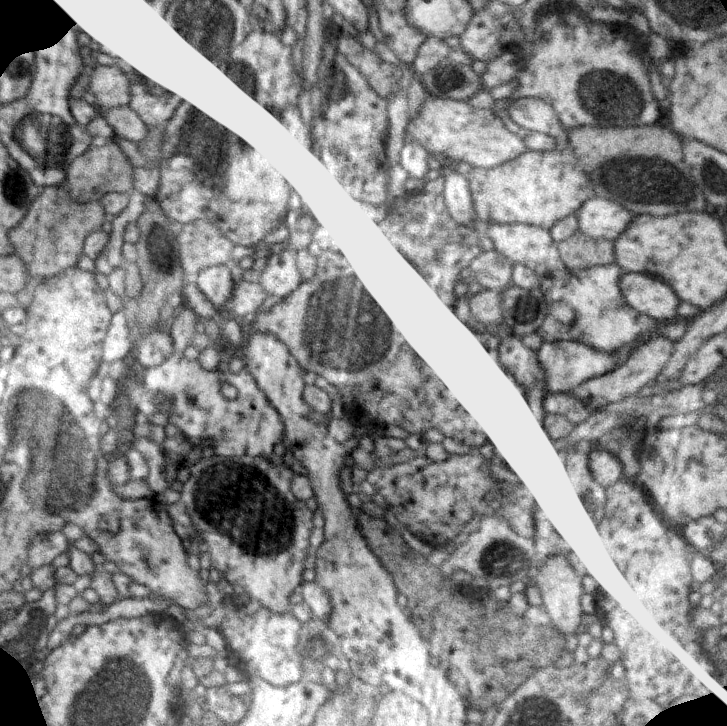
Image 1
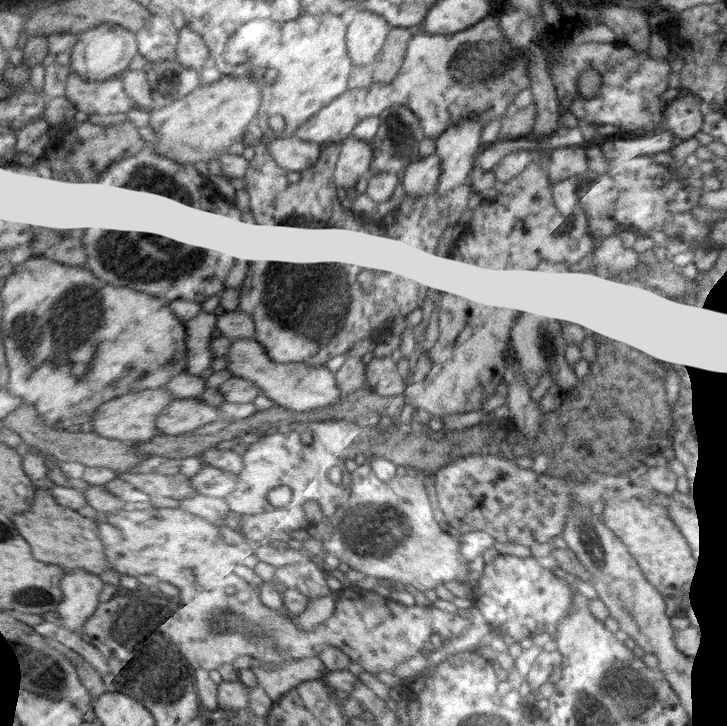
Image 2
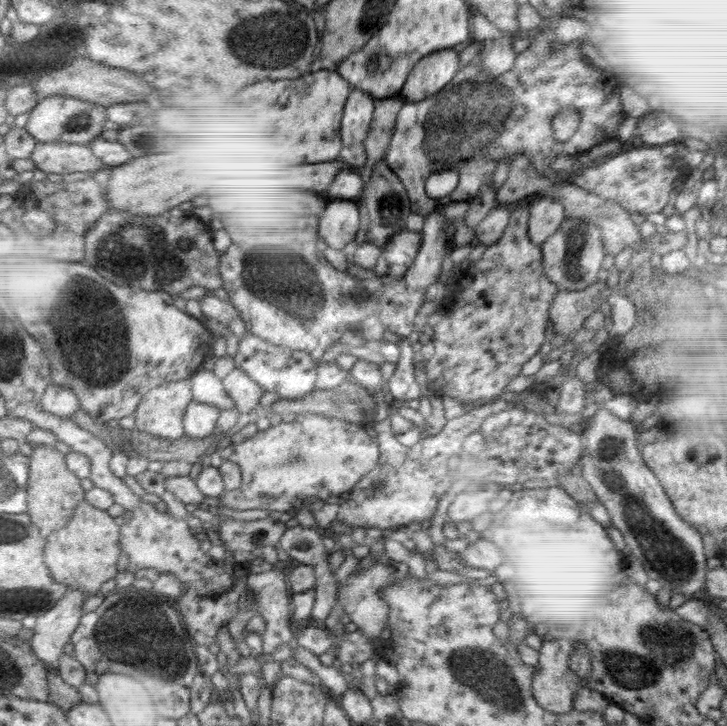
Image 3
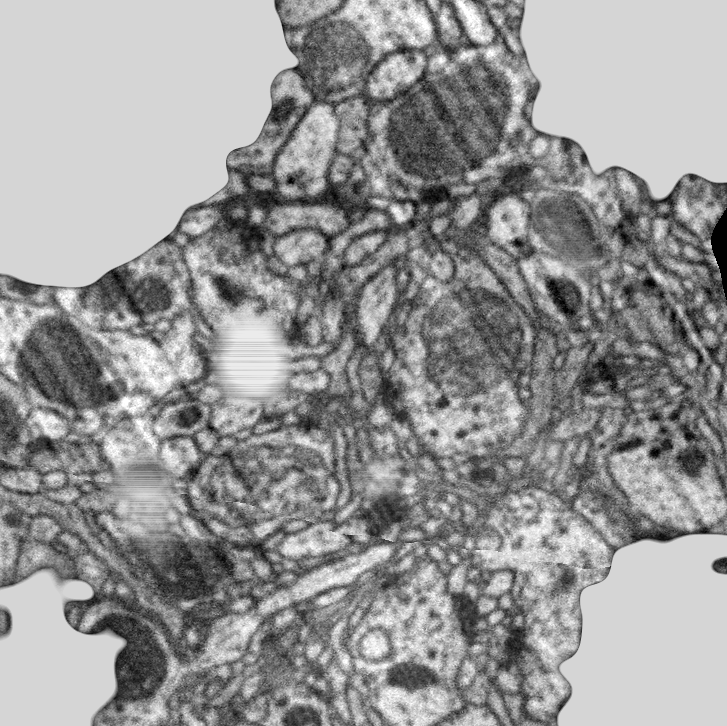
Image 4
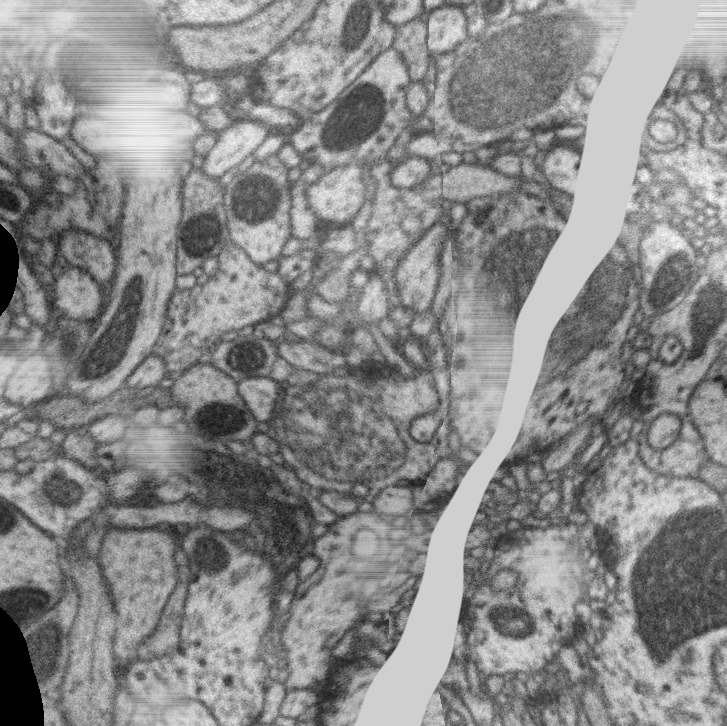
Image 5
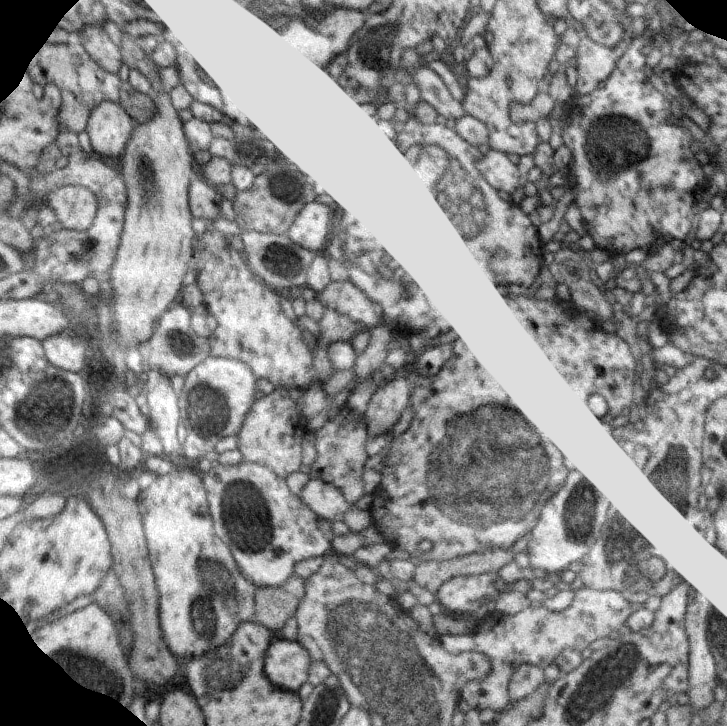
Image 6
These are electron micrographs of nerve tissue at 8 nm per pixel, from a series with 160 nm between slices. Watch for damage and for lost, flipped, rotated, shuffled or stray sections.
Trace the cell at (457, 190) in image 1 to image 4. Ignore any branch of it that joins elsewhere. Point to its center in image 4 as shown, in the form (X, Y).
(328, 219)

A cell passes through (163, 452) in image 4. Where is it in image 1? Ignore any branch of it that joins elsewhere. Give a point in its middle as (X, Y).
(214, 282)

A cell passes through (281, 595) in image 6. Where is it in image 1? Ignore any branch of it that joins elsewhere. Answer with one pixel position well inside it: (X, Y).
(577, 250)

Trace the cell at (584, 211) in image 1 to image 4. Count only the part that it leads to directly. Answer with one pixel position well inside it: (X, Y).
(300, 170)

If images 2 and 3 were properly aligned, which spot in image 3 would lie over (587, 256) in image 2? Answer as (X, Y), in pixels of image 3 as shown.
(608, 257)

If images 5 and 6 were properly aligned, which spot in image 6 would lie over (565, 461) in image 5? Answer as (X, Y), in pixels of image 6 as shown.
(619, 325)

